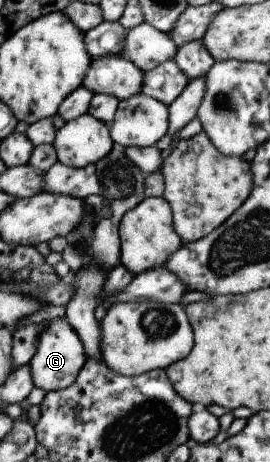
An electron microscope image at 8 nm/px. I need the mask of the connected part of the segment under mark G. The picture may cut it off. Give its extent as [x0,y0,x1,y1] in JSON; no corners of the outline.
[28,317,86,392]

